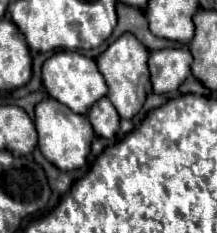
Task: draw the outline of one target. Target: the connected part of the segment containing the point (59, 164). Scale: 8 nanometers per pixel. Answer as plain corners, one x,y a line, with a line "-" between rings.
46,98
36,106
34,126
38,130
38,148
48,162
52,162
58,170
70,172
86,164
90,154
90,144
94,140
94,130
86,116
72,112
64,104
58,104
54,98

